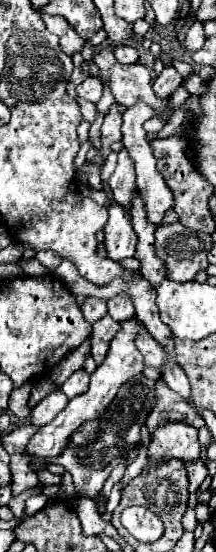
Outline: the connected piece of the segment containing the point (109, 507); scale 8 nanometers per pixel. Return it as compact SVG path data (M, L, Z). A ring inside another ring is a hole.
M122 482L114 484L114 488L112 488L112 492L110 492L110 498L108 498L108 504L106 504L106 514L102 516L102 520L108 520L108 518L110 518L110 514L112 514L112 510L118 506L120 492L122 492Z

